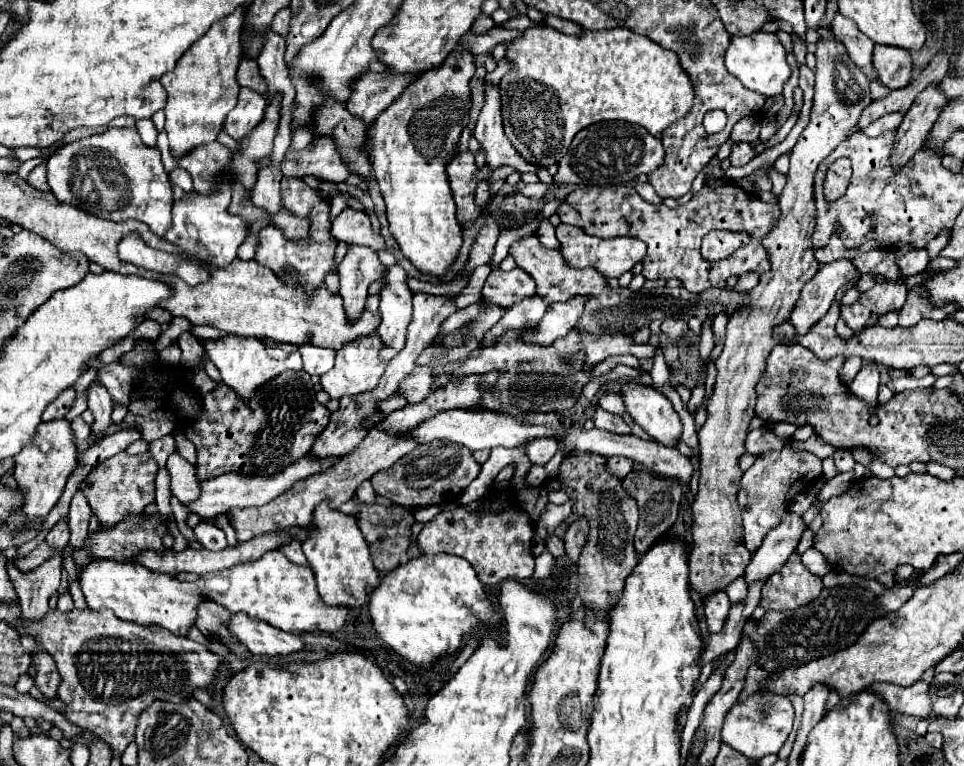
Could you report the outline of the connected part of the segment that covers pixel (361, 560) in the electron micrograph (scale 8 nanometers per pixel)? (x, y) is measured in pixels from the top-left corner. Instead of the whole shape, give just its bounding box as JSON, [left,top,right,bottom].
[302,500,378,606]

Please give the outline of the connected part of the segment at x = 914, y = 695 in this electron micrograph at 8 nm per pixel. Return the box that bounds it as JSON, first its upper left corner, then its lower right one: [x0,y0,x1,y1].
[870,680,936,720]

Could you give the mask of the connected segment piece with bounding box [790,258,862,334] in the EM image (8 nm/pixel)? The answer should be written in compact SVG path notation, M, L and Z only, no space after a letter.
M846 258L824 264L818 274L802 288L800 300L792 310L792 324L796 326L796 334L806 334L814 322L818 322L830 308L836 292L848 282L858 284L860 270Z

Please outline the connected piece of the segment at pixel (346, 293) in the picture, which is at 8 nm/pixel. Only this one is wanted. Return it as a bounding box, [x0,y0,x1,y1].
[338,246,384,322]

